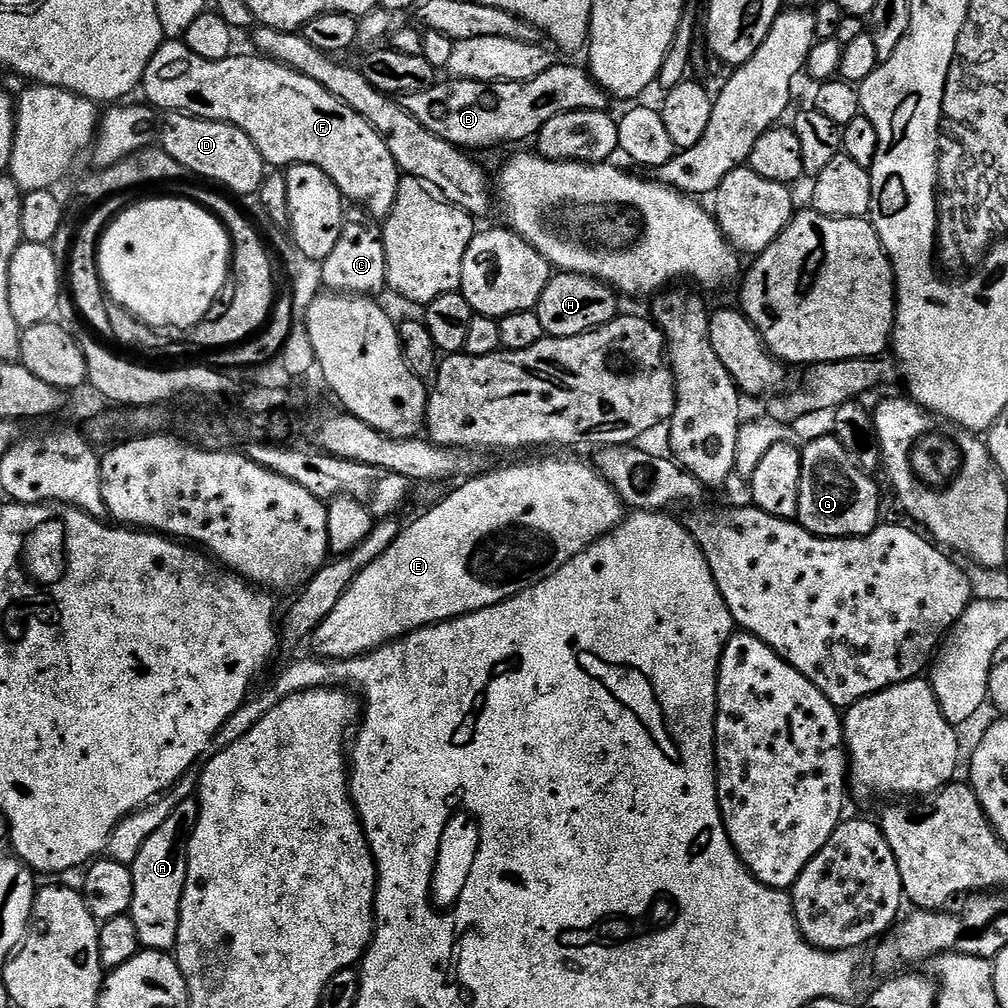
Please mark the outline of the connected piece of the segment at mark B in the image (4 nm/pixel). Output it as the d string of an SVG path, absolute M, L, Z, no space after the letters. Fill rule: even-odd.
M553 63L550 70L538 74L538 78L529 80L458 80L441 79L430 90L422 90L418 94L403 97L402 103L411 116L418 118L430 134L438 134L446 142L458 148L492 148L495 144L516 144L519 140L539 137L542 126L550 122L550 118L558 118L558 114L570 114L578 110L591 112L608 112L610 97L603 86L592 77L592 73L583 67L575 68L572 64Z

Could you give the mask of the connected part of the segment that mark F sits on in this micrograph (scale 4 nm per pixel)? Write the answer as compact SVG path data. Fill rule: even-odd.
M165 39L164 45L156 51L154 58L150 58L150 62L146 66L146 74L144 75L144 83L142 85L143 99L147 101L153 109L161 110L165 113L170 112L187 112L190 116L197 116L203 120L217 120L218 122L226 122L238 126L238 130L242 130L254 142L254 146L258 146L258 150L262 154L265 165L271 166L276 170L284 170L294 164L313 164L318 166L318 170L322 170L334 182L334 186L338 186L338 190L344 195L345 201L361 204L366 211L369 212L371 219L376 222L387 220L390 210L394 206L394 198L398 194L398 186L402 179L402 173L396 167L394 158L390 154L390 150L386 150L386 142L382 142L380 135L362 119L357 112L350 110L350 106L346 106L338 98L334 98L334 94L330 94L330 90L326 90L322 86L318 86L318 82L314 82L314 78L306 78L306 74L296 72L292 68L287 68L284 64L277 64L274 60L269 60L259 54L251 54L252 56L238 56L231 54L220 61L208 61L206 58L199 57L194 50L187 47L184 42L179 39Z

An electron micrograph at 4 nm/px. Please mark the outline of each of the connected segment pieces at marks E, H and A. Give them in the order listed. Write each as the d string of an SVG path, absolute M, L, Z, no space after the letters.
M532 460L529 464L512 464L509 468L500 468L497 472L477 474L465 479L441 504L436 504L425 516L420 516L412 525L405 527L401 531L399 538L392 543L387 550L378 557L366 570L354 578L354 582L338 598L338 606L330 610L330 618L326 618L318 625L314 633L316 640L317 657L329 662L334 660L353 660L355 656L364 656L367 652L372 652L375 648L380 648L384 644L390 644L393 640L400 639L401 636L409 636L411 632L417 632L419 628L430 628L433 624L441 624L444 620L453 620L456 616L465 616L471 612L477 612L483 608L494 606L503 600L509 600L511 596L516 596L524 588L534 586L542 582L550 574L562 570L570 558L578 555L583 548L588 547L596 540L600 540L608 532L613 532L618 525L626 518L626 505L620 499L606 478L602 478L599 472L591 463L584 460Z
M557 271L546 290L542 290L534 310L538 314L538 322L542 322L542 330L548 336L577 336L593 332L616 319L621 311L616 299L618 293L609 284L603 284L592 276Z
M189 798L175 804L170 818L166 818L150 838L146 838L146 846L138 850L138 858L134 858L130 866L134 878L134 902L130 915L134 926L138 926L141 949L166 953L175 949L182 894L186 886L188 843L199 817L199 799Z

